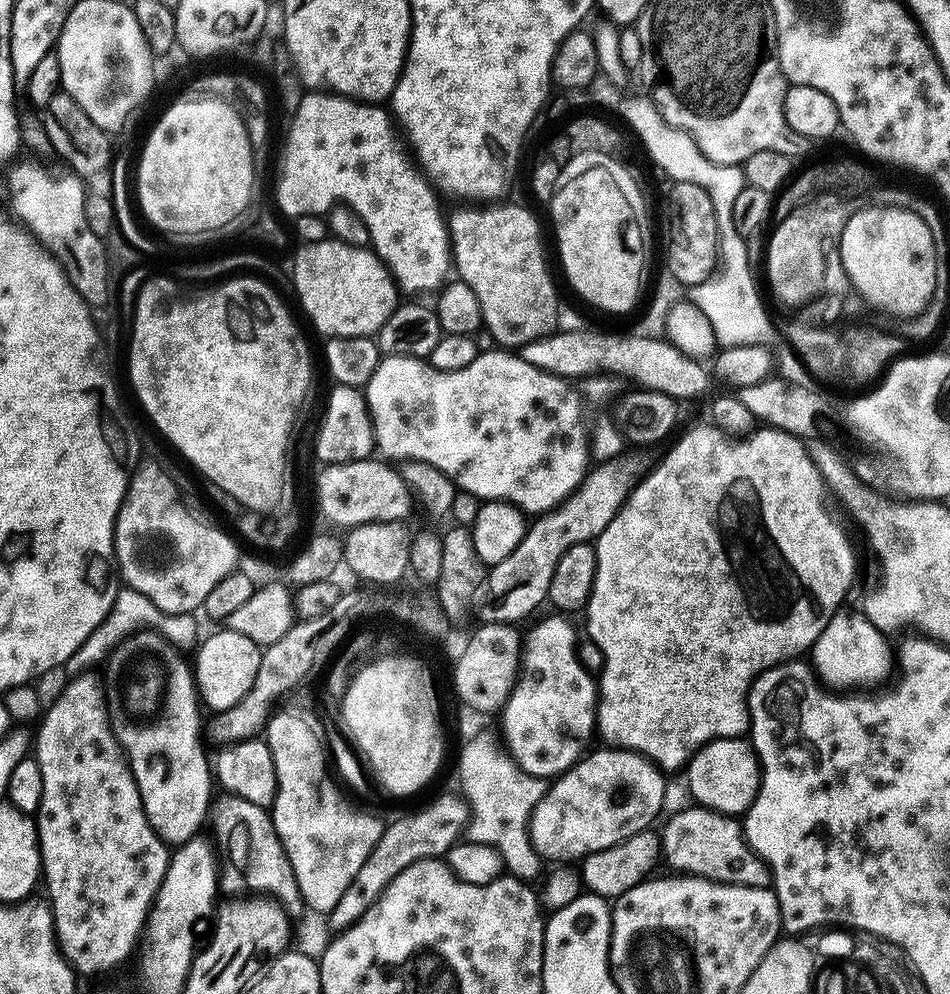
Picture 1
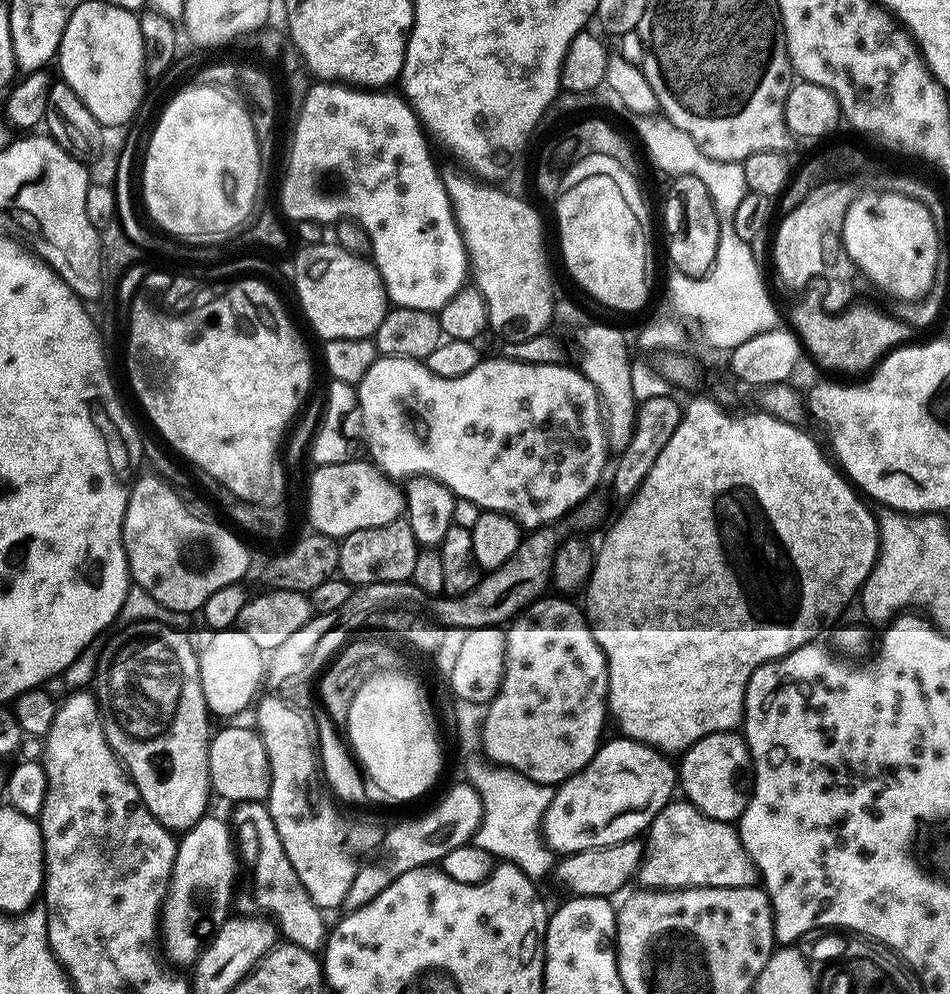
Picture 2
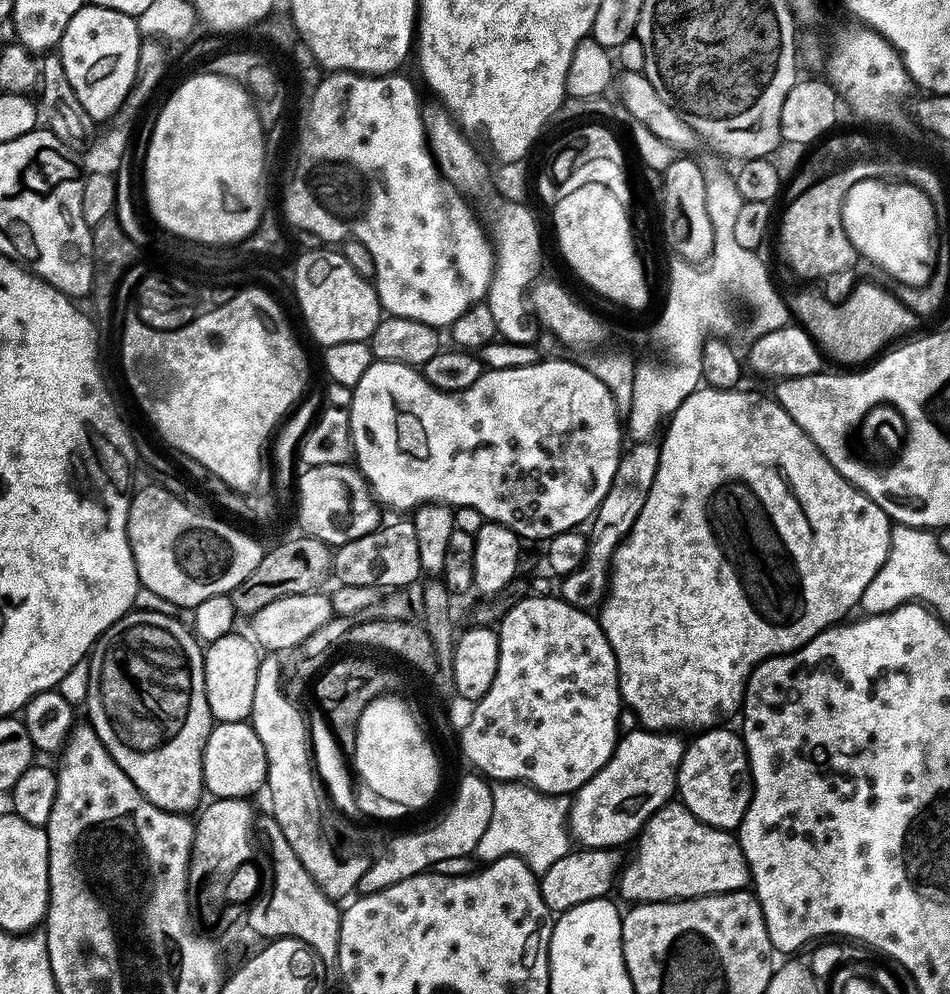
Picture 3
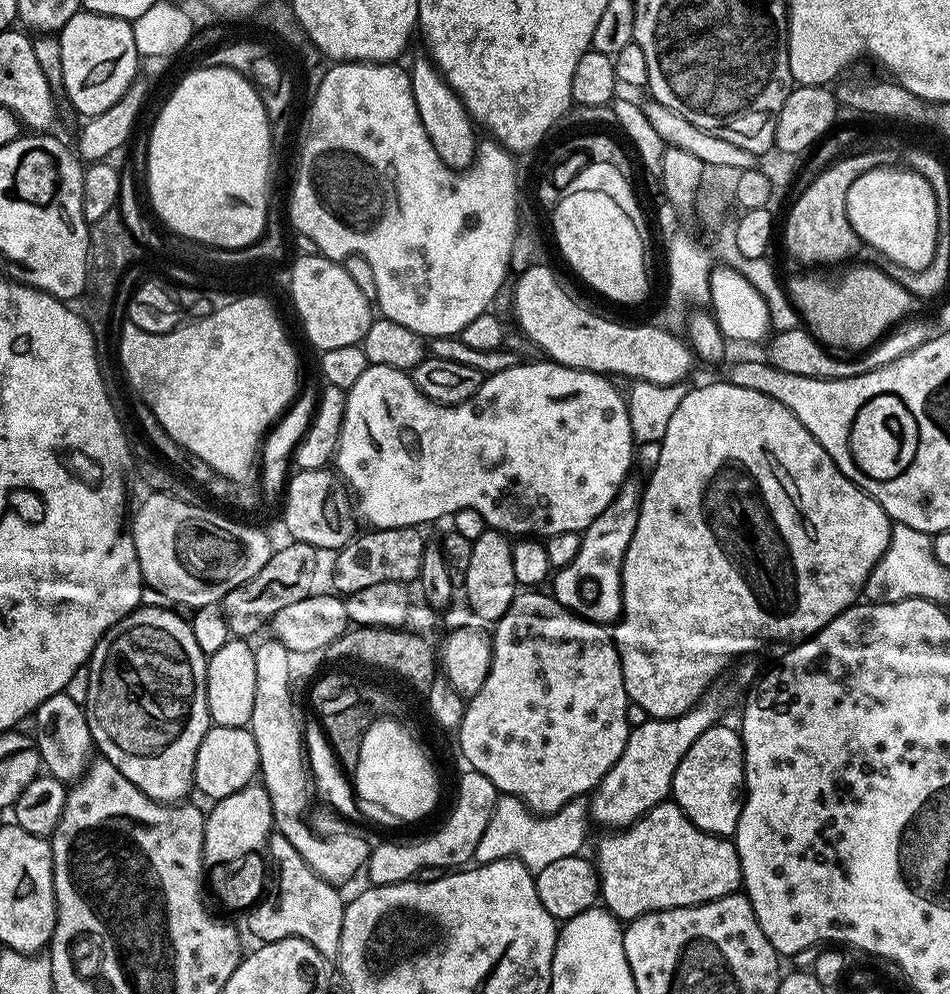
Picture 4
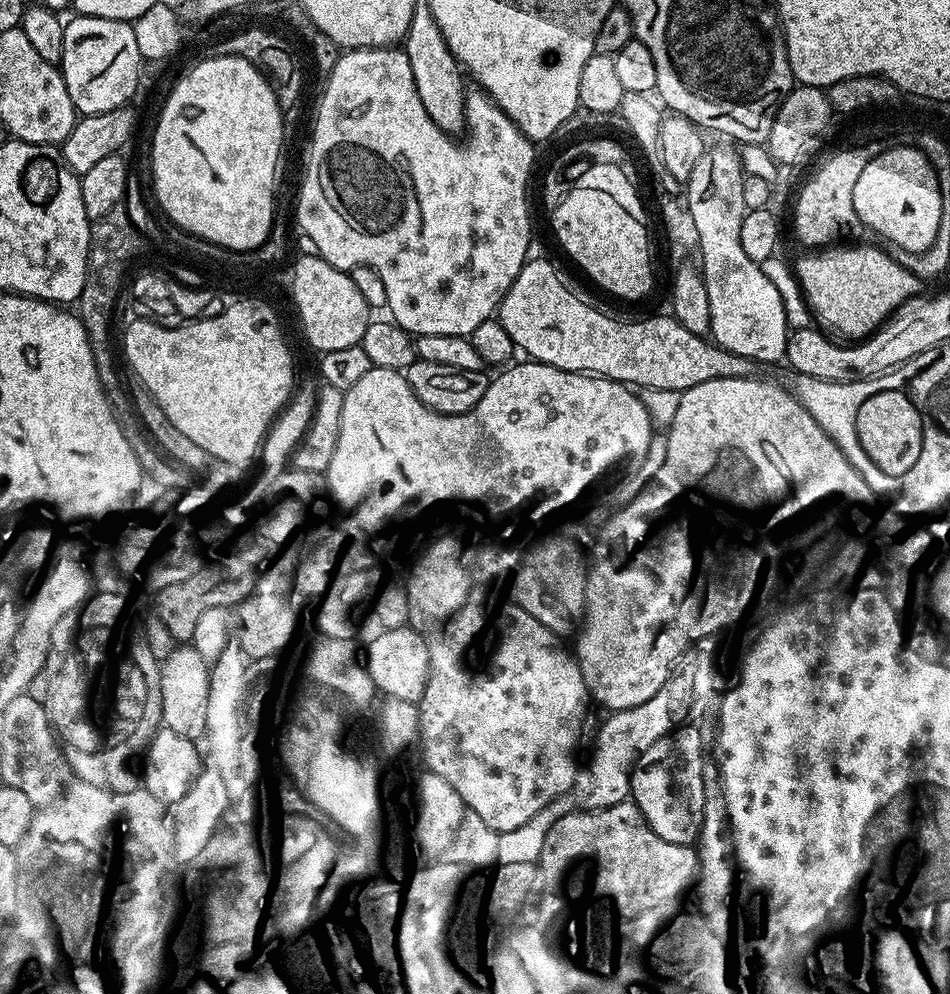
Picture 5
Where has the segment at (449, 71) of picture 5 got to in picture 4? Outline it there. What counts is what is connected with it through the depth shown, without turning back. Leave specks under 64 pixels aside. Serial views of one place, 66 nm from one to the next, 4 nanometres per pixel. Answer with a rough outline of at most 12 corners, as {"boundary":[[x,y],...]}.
{"boundary":[[421,54],[408,77],[418,118],[442,162],[476,159],[478,128]]}

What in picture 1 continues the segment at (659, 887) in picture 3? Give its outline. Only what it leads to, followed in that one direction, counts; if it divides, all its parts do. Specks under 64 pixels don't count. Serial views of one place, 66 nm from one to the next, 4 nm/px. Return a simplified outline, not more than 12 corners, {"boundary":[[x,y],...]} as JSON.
{"boundary":[[693,806],[662,831],[676,874],[766,888],[739,819]]}

